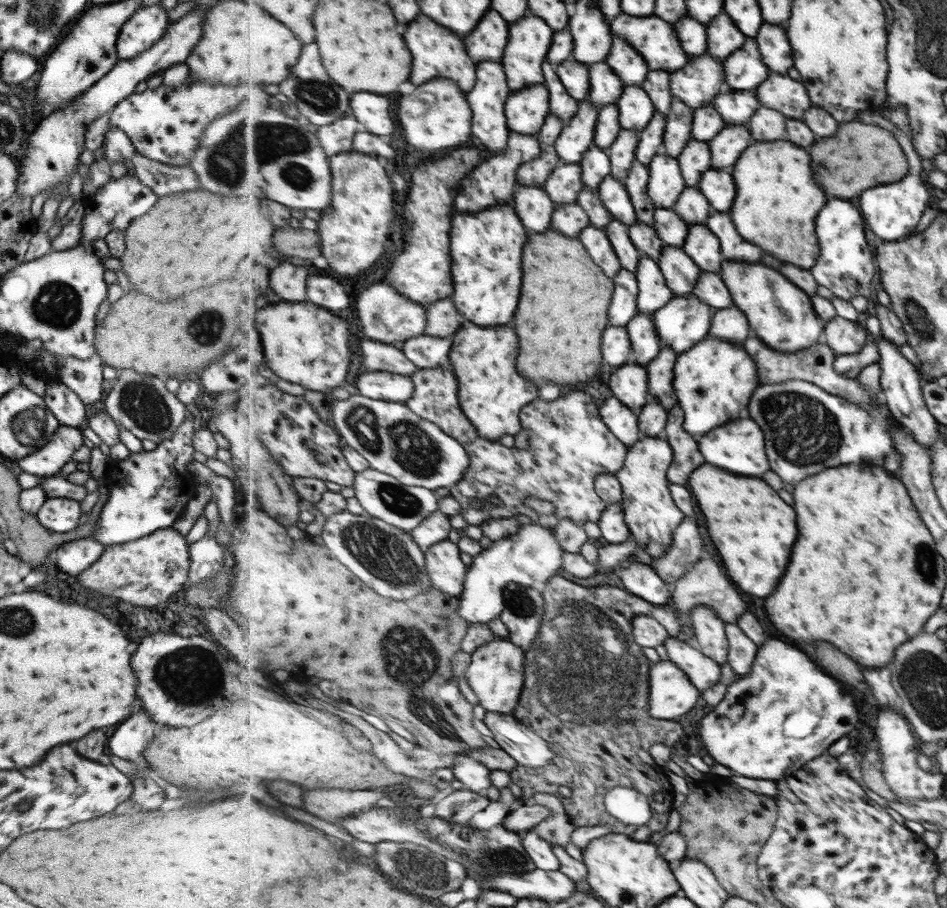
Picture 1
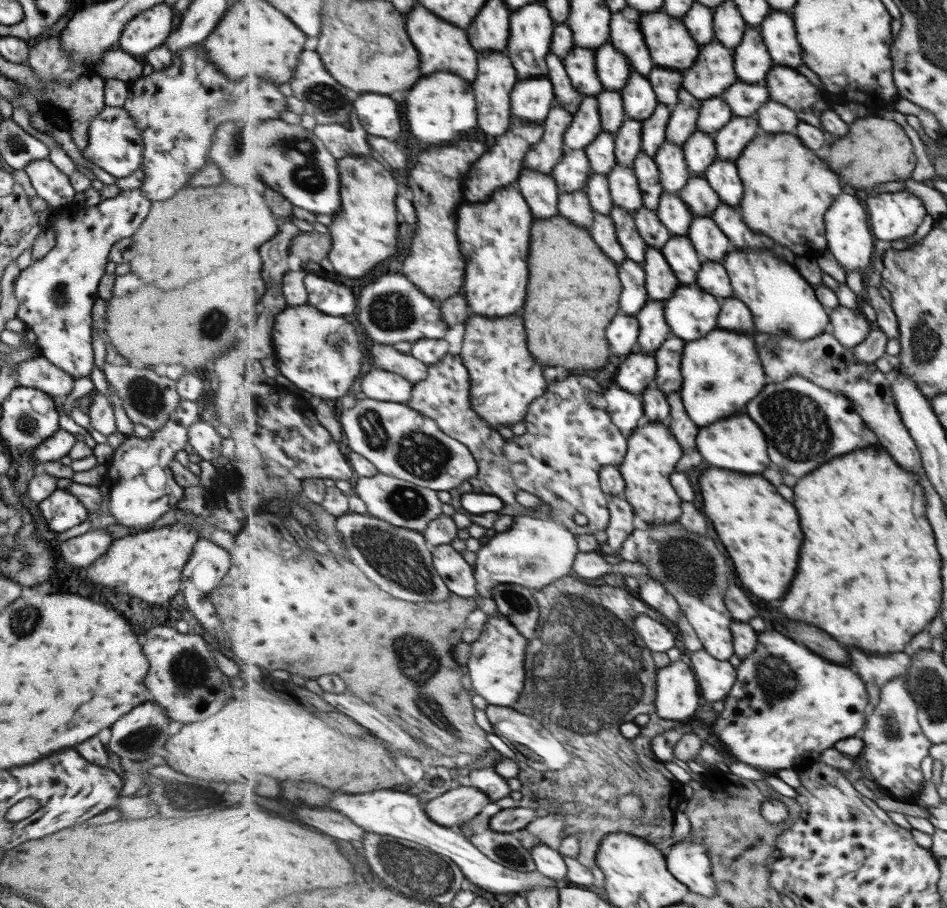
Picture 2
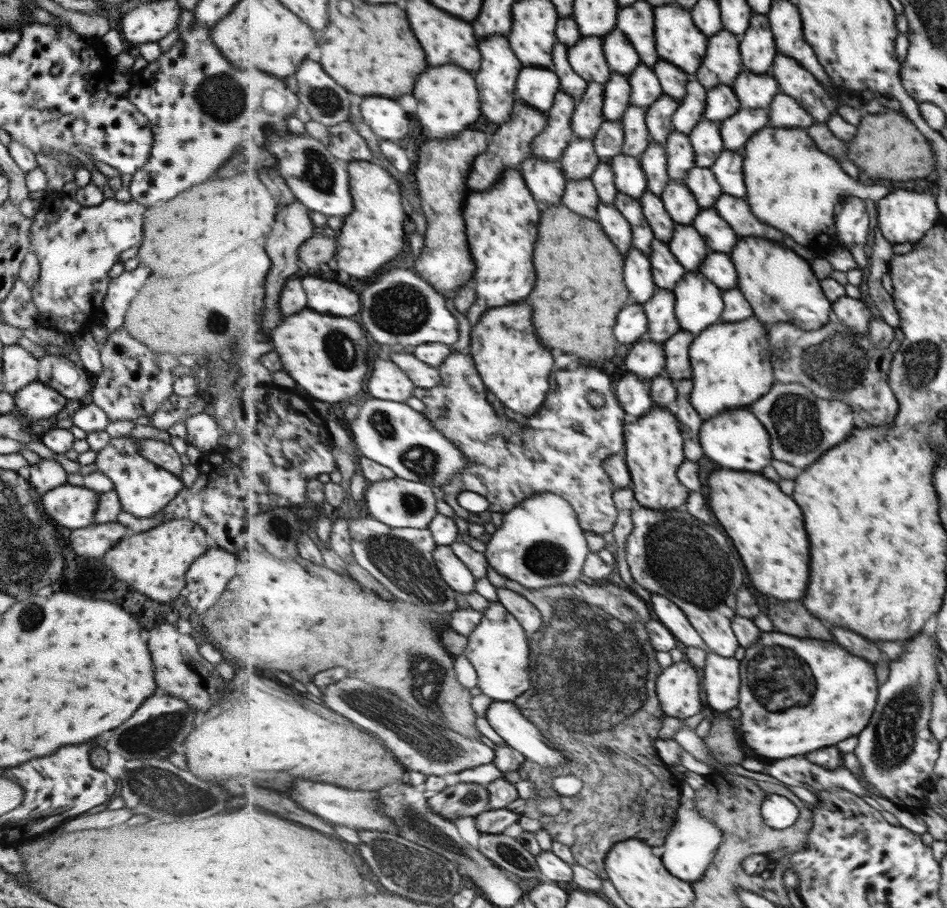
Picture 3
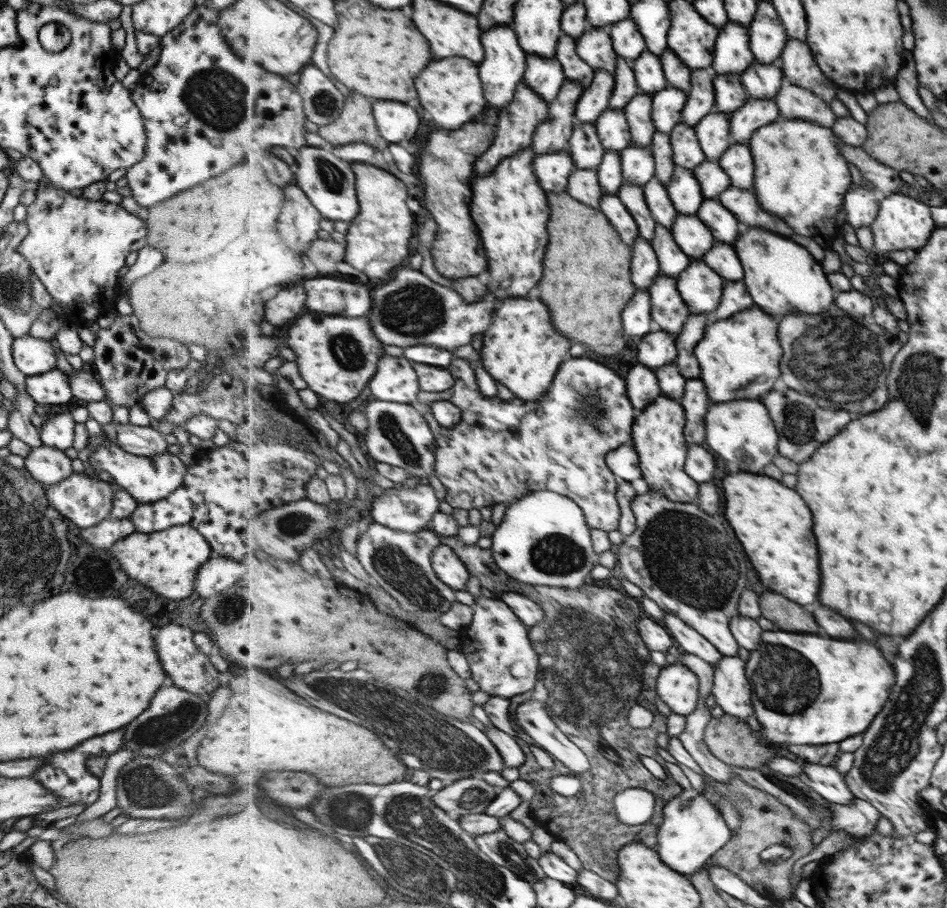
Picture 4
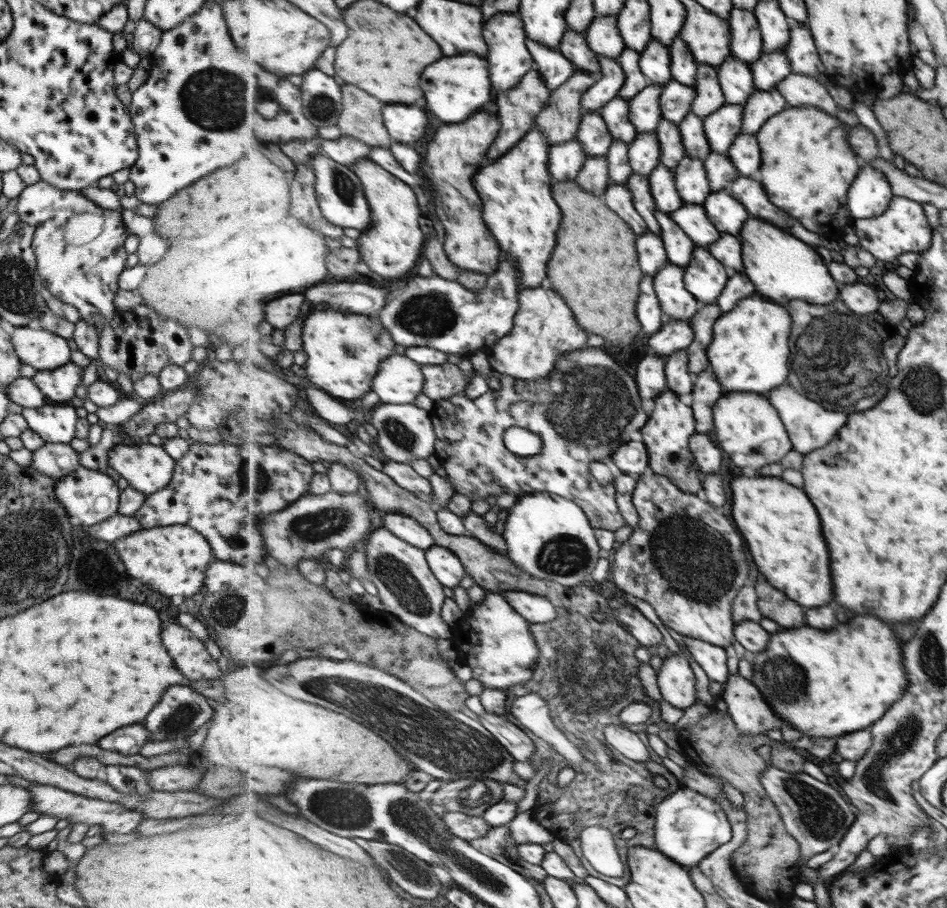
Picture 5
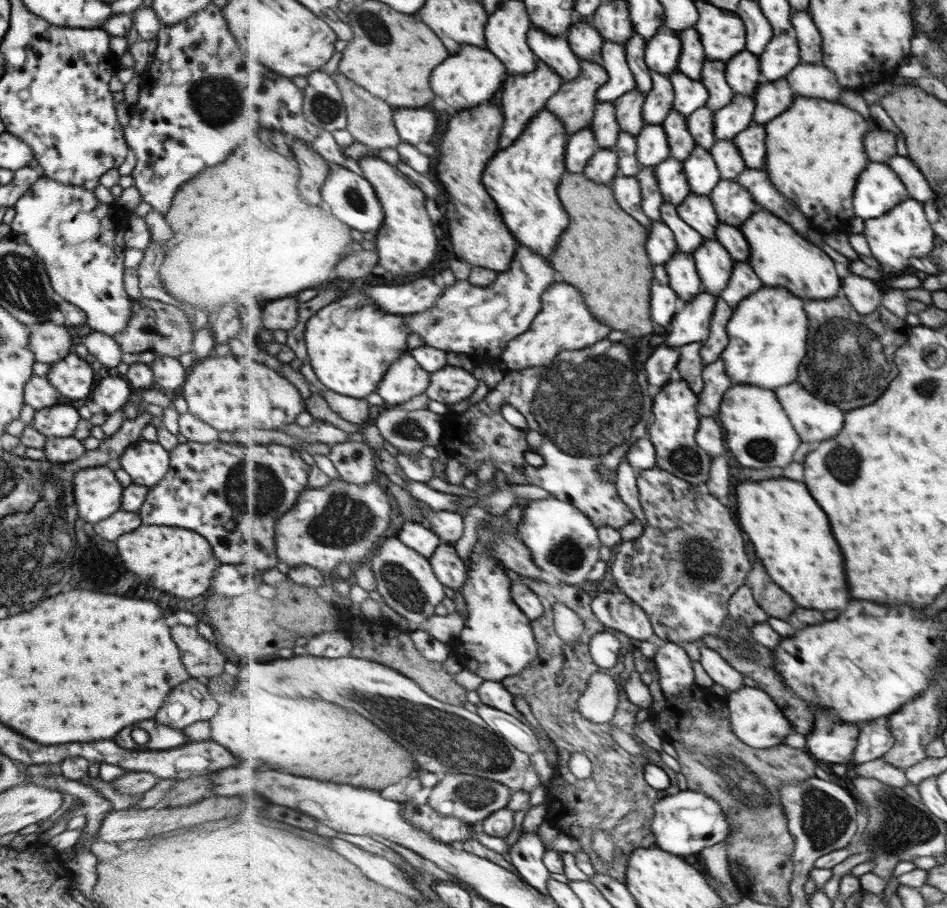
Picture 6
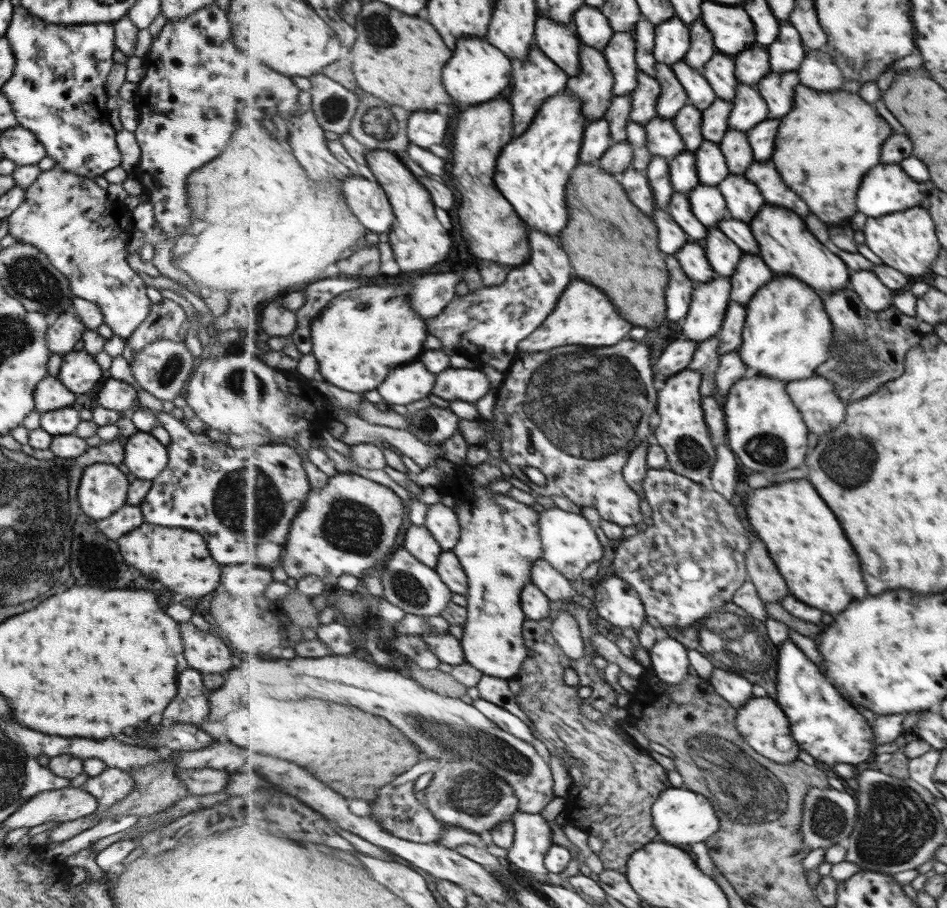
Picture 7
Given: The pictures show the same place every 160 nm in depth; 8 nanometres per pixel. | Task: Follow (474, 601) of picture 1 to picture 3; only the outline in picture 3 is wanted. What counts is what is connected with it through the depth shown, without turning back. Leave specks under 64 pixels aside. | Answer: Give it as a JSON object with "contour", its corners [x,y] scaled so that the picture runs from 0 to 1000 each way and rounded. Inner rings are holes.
{"contour":[[[583,542],[563,545],[541,563],[532,565],[530,578],[513,601],[516,622],[532,635],[560,649],[611,641],[624,607],[620,585],[612,578],[608,559]]]}

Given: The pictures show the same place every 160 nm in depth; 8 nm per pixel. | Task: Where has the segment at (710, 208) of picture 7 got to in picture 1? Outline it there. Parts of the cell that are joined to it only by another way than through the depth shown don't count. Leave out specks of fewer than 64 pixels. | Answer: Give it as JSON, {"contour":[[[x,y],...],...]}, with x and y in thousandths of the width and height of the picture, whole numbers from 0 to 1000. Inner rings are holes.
{"contour":[[[702,271],[695,290],[715,328],[732,323],[741,297],[721,272]]]}

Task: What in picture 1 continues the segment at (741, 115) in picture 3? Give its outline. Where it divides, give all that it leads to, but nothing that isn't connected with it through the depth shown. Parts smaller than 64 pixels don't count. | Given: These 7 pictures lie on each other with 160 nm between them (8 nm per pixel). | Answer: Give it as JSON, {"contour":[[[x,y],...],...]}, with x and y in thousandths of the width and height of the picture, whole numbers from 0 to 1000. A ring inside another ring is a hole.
{"contour":[[[767,138],[749,155],[753,185],[772,186],[794,156],[794,145],[790,138]]]}

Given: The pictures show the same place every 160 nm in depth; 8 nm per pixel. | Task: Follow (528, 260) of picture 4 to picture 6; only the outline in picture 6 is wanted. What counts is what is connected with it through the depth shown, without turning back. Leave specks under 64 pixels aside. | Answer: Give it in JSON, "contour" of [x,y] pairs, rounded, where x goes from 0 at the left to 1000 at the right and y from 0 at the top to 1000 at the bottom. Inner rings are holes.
{"contour":[[[576,119],[562,130],[562,134],[553,143],[553,148],[540,162],[526,166],[511,189],[512,208],[527,226],[533,249],[547,262],[549,269],[556,271],[556,273],[561,271],[563,275],[567,275],[576,284],[586,278],[586,273],[590,269],[590,262],[599,253],[601,242],[603,242],[601,236],[597,233],[597,227],[595,227],[591,218],[592,198],[595,198],[596,192],[600,187],[598,166],[600,165],[601,154],[602,150],[598,144],[597,135],[590,128]]]}

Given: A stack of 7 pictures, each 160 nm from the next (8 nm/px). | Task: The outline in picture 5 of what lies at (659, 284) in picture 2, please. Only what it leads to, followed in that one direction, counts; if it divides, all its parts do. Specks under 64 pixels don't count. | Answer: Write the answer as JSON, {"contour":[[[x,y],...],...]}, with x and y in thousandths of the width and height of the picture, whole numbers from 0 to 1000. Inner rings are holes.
{"contour":[[[694,230],[692,239],[698,248],[698,260],[707,290],[719,292],[722,295],[728,293],[736,273],[732,263],[702,232]]]}

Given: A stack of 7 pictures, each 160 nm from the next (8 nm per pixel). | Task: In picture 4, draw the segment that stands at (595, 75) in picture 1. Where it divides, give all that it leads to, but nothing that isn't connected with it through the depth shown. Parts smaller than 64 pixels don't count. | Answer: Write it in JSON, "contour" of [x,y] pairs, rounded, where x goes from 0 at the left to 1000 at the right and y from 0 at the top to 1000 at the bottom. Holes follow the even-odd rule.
{"contour":[[[664,20],[646,26],[642,32],[647,43],[648,53],[655,63],[668,68],[679,59],[679,56],[684,54],[681,41],[668,21]]]}

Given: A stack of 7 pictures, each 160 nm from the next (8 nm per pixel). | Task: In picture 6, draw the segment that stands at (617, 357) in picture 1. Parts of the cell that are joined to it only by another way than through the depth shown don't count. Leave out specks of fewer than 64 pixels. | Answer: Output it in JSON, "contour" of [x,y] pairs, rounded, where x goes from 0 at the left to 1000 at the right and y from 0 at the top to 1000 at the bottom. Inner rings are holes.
{"contour":[[[703,292],[692,293],[688,318],[688,351],[695,361],[710,358],[714,345],[720,338],[717,326],[709,317],[709,307]]]}

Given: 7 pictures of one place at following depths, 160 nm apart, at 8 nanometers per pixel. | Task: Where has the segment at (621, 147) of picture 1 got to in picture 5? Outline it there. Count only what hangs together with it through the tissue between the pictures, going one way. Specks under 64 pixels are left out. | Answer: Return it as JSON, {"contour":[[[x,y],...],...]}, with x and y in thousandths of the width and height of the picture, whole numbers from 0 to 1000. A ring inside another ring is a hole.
{"contour":[[[686,93],[665,111],[665,131],[675,146],[692,146],[701,130],[697,108],[701,94]]]}

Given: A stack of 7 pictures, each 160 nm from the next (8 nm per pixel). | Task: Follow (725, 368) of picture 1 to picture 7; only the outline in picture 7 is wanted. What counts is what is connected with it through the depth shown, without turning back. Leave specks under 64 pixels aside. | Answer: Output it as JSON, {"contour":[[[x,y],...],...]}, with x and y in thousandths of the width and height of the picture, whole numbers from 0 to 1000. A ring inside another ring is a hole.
{"contour":[[[833,303],[823,306],[820,304],[808,315],[805,315],[793,333],[788,336],[790,345],[785,360],[785,379],[780,388],[791,405],[799,407],[799,412],[812,416],[837,421],[861,414],[863,406],[881,394],[883,368],[880,355],[875,350],[872,339],[871,326],[865,326],[857,315],[849,308]]]}

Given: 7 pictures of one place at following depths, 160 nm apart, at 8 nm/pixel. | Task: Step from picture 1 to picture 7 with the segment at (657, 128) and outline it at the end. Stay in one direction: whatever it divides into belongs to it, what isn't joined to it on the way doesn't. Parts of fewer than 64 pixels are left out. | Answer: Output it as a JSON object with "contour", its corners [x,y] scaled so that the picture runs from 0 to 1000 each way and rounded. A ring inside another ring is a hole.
{"contour":[[[723,66],[713,69],[710,74],[728,105],[728,113],[732,113],[738,121],[749,119],[758,109],[741,78],[732,75]]]}

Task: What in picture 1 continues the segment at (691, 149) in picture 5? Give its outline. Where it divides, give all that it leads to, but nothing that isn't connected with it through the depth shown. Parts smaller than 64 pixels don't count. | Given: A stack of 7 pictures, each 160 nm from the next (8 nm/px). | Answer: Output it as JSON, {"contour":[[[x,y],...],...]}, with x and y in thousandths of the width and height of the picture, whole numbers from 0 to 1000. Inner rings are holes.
{"contour":[[[699,167],[684,181],[684,184],[684,211],[693,229],[712,230],[717,216],[725,206],[717,175]]]}

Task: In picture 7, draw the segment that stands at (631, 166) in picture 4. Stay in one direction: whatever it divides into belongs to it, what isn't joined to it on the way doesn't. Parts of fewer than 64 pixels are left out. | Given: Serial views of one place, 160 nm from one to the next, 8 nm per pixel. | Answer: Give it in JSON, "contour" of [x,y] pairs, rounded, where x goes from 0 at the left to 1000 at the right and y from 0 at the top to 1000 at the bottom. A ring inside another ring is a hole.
{"contour":[[[694,127],[683,134],[684,162],[688,172],[710,175],[724,166],[723,153],[713,139],[713,133]]]}

